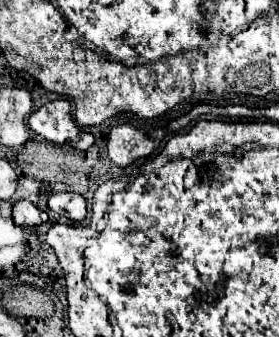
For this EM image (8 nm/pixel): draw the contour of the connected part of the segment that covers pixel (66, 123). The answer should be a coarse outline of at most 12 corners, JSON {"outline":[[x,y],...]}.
{"outline":[[68,100],[30,114],[30,130],[54,144],[88,150],[94,134],[70,116]]}

